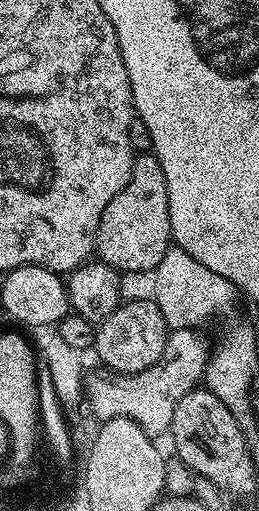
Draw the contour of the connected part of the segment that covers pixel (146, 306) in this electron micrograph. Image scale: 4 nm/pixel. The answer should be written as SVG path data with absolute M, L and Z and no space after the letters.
M148 298L148 300L125 299L118 306L118 310L114 310L114 314L110 314L110 318L95 325L94 329L94 353L96 352L97 358L104 363L101 365L105 369L121 372L124 376L138 374L142 370L154 366L154 362L158 362L158 358L162 358L162 354L166 350L170 331L162 310L152 298Z

